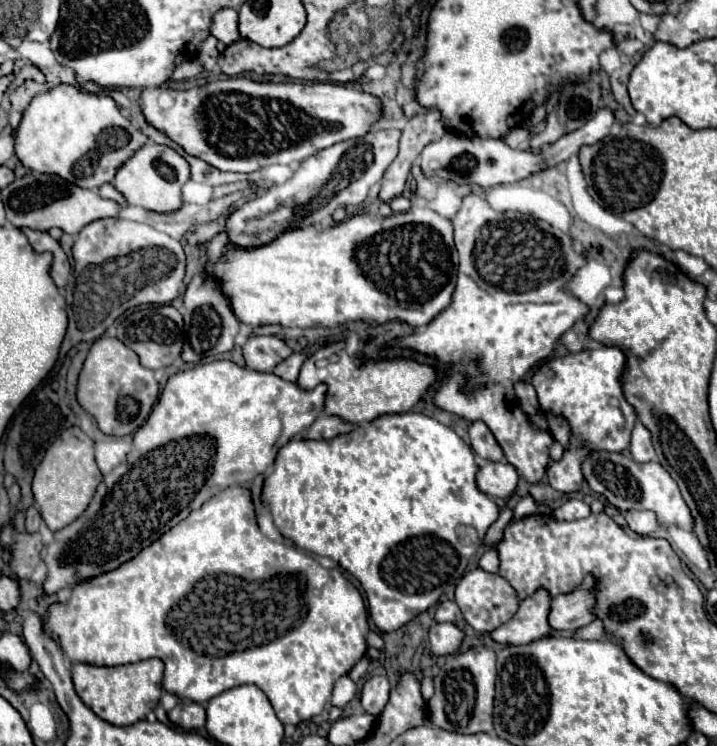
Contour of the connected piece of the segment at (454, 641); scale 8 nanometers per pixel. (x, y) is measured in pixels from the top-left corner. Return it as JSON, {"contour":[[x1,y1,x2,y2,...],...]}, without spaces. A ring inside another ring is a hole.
{"contour":[[449,622,433,624,429,628,429,644,431,644,431,652,435,656,455,654,461,646,461,640,463,640,463,632]]}

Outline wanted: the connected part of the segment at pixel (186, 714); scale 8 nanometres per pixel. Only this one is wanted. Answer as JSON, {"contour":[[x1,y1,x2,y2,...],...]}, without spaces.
{"contour":[[179,702,171,712,169,712,169,720,185,730,201,730,205,728,207,722,207,714,205,708,197,702]]}

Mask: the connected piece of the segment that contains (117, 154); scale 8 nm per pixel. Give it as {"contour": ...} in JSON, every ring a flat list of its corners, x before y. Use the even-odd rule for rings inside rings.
{"contour":[[59,84,45,94,37,94,25,108,15,136,15,154,31,172,57,174,71,184,79,184,79,188,97,190,113,182,115,172,145,142,147,136,123,118,111,96,97,96]]}

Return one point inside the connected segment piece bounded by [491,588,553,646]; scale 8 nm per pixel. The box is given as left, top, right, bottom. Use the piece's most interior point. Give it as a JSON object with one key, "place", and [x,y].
{"place":[529,624]}

